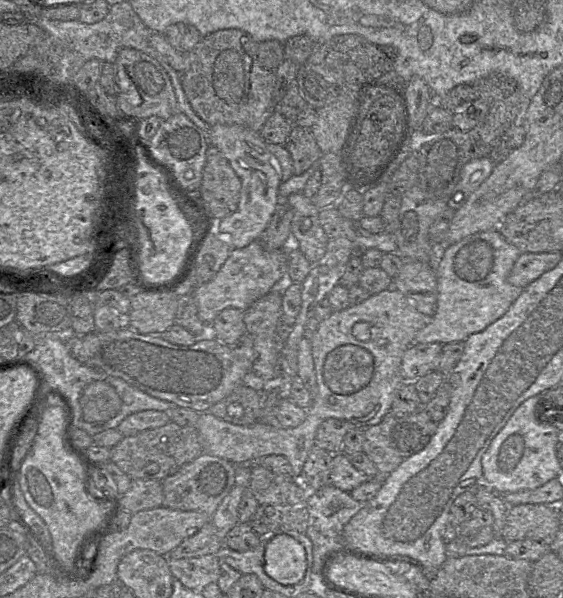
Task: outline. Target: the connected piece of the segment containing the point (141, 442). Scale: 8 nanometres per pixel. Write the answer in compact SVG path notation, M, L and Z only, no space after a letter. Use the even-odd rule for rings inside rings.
M170 421L164 426L123 437L110 451L110 461L131 479L162 481L200 456L203 448L196 427L182 427Z

